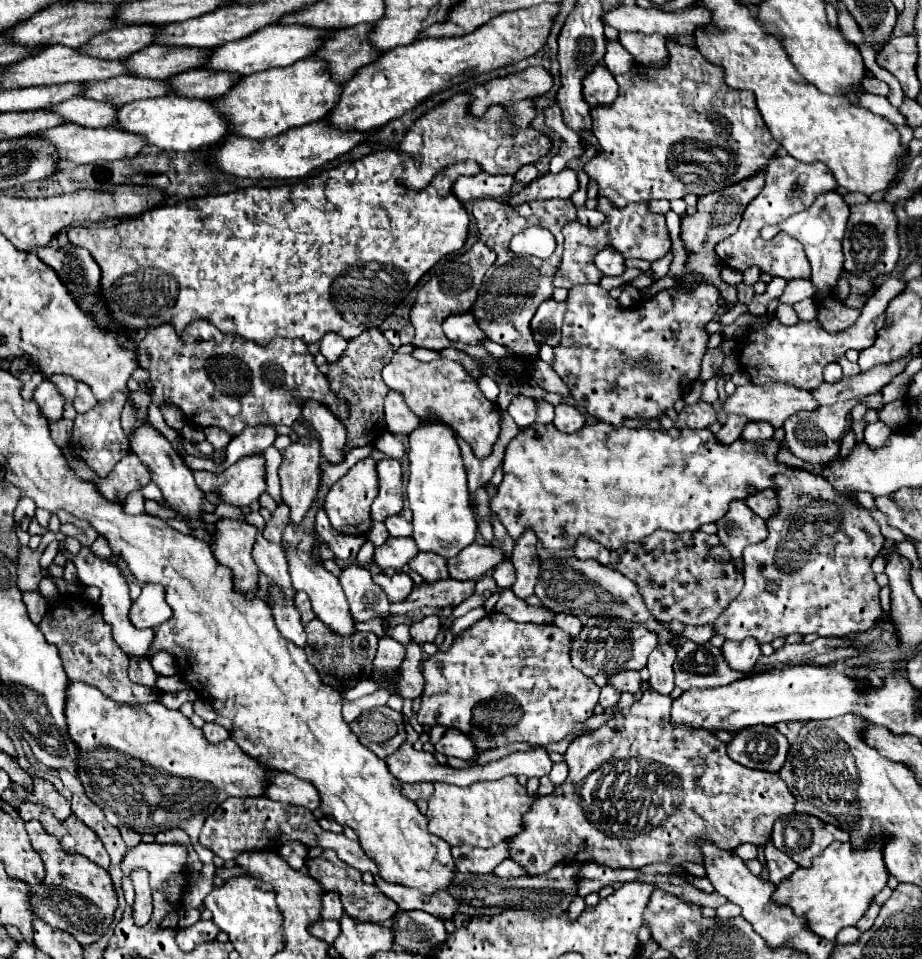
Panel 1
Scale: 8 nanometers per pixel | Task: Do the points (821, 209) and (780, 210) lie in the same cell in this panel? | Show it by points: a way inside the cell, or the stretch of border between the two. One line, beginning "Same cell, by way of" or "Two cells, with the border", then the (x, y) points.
Two cells, with the border (764, 232), (765, 227), (781, 224), (790, 216), (810, 208), (819, 195), (836, 189)

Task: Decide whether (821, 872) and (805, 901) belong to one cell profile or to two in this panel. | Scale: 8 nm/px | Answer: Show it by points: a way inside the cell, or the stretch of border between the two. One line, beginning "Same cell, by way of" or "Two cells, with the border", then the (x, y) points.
Same cell, by way of (807, 901)

